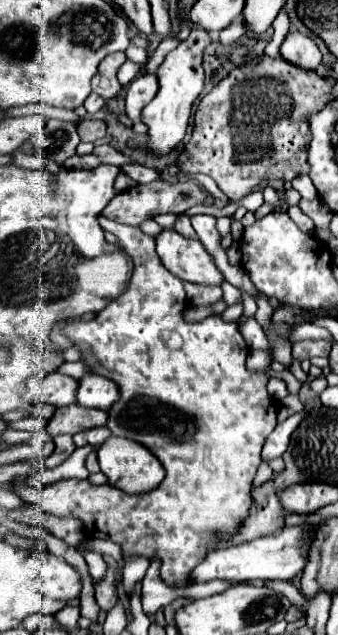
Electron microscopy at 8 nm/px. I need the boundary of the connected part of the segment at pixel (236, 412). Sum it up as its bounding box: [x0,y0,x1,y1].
[41,217,281,587]

